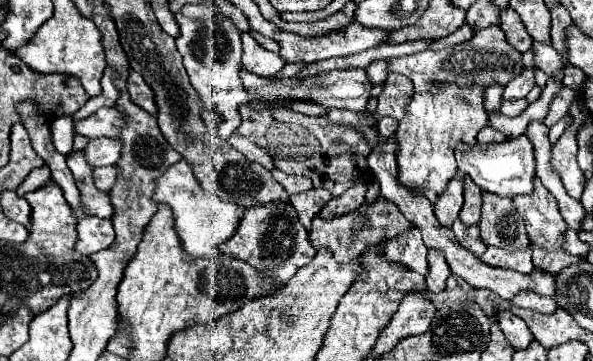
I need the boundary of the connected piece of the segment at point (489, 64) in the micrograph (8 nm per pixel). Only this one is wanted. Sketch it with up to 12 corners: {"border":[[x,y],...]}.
{"border":[[501,27],[387,59],[421,91],[429,79],[507,85],[523,71]]}

